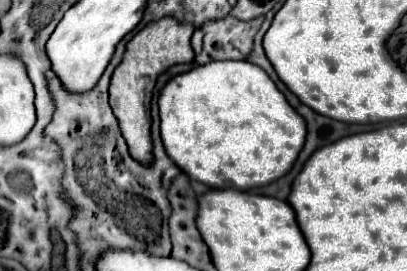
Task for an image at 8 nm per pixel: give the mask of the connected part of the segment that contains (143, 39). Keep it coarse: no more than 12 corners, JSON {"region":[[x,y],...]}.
{"region":[[170,16],[128,42],[110,106],[134,160],[154,160],[152,90],[190,64],[192,24]]}

